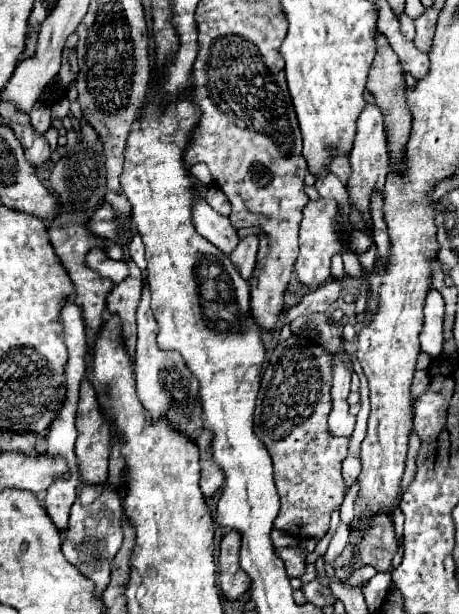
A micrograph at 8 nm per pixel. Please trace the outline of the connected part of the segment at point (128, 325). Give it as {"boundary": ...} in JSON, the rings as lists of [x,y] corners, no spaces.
{"boundary":[[[121,243],[123,249],[123,263],[129,267],[129,277],[125,277],[121,283],[117,283],[111,293],[107,295],[107,307],[111,313],[119,313],[123,321],[123,339],[129,349],[129,355],[135,353],[135,311],[139,305],[139,293],[141,293],[141,275],[143,271],[133,263],[129,257],[127,243]]]}

